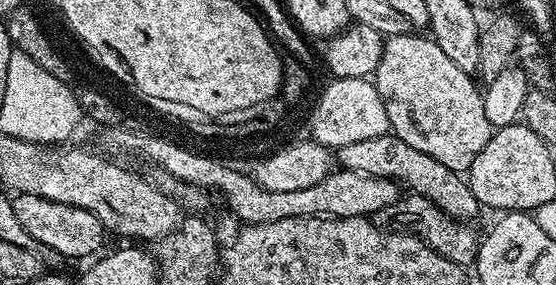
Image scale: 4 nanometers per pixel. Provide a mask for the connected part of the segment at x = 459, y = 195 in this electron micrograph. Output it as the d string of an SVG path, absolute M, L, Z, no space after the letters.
M393 133L372 136L372 140L356 140L356 144L337 147L336 162L344 170L377 178L391 178L399 187L432 200L432 204L436 204L436 208L440 208L450 218L474 220L470 218L480 213L476 196L472 196L470 183L459 171L440 164L440 160L432 160L428 152L420 152L412 148L412 144L404 144L404 140L394 137Z

